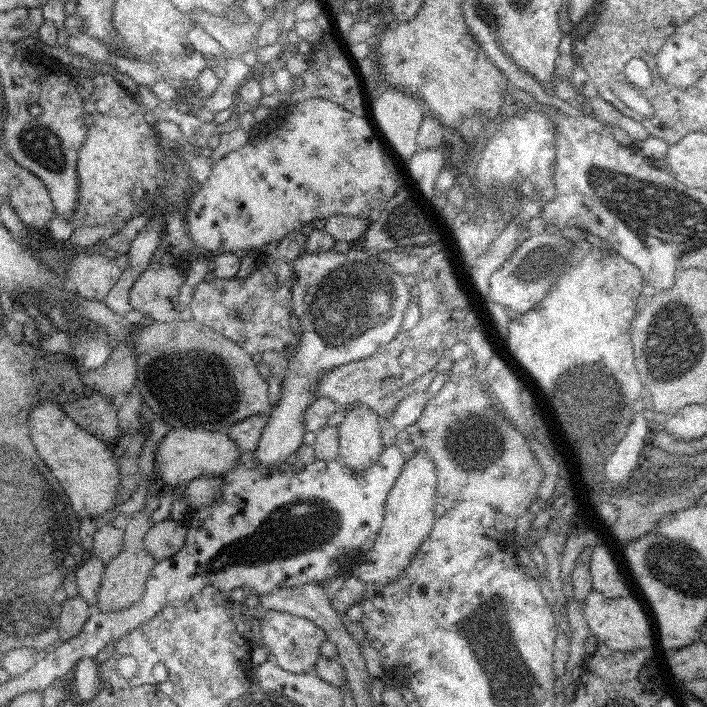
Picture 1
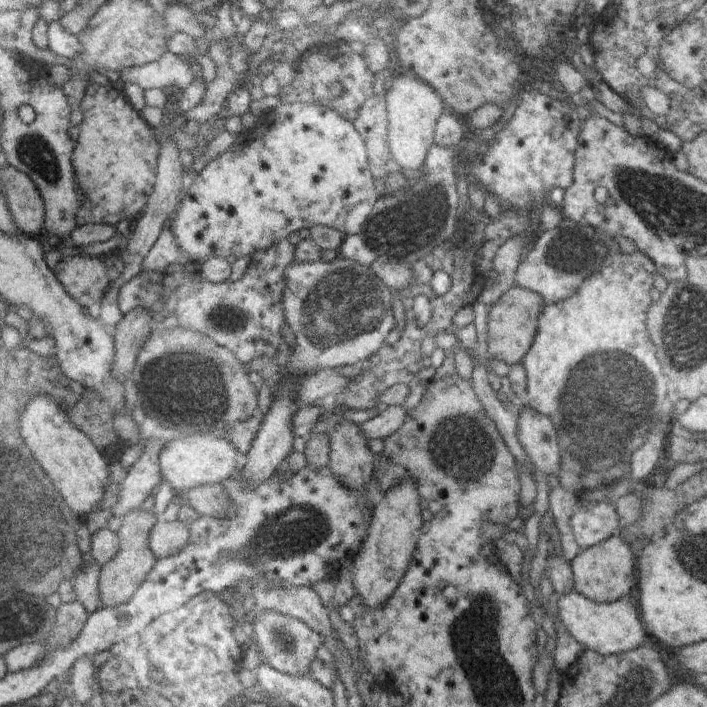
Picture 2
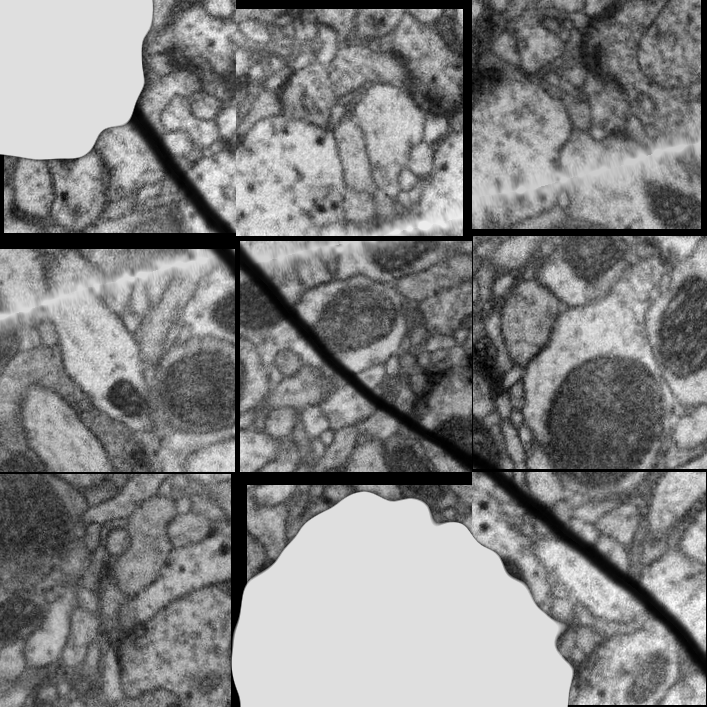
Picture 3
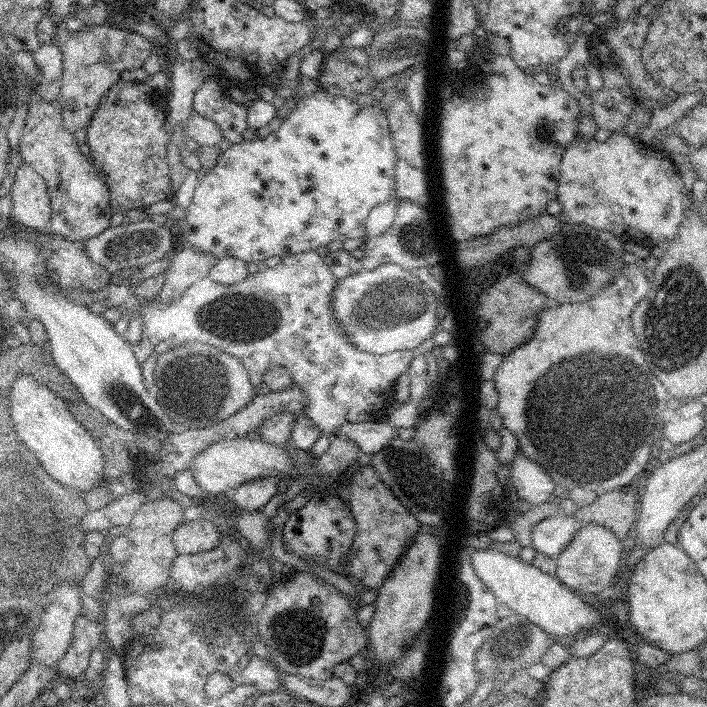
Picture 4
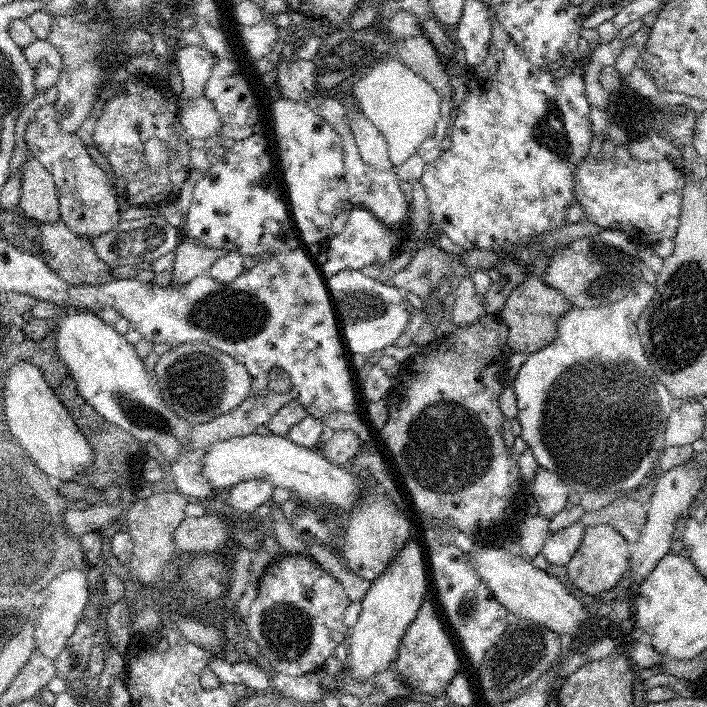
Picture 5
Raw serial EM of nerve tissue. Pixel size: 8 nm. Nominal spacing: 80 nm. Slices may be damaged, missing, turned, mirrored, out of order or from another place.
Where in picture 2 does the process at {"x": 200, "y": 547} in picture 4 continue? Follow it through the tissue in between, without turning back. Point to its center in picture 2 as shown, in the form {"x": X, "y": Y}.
{"x": 167, "y": 539}

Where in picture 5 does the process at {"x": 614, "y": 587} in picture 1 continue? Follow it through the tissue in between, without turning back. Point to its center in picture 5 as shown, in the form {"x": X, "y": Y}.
{"x": 601, "y": 560}

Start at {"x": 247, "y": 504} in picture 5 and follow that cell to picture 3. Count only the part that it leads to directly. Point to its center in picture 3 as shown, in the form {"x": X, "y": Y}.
{"x": 275, "y": 491}

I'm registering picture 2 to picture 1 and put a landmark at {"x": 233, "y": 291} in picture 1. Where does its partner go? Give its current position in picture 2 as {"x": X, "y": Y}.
{"x": 223, "y": 295}

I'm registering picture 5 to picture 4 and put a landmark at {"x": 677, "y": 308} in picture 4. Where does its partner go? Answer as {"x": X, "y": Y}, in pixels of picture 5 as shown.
{"x": 682, "y": 310}

